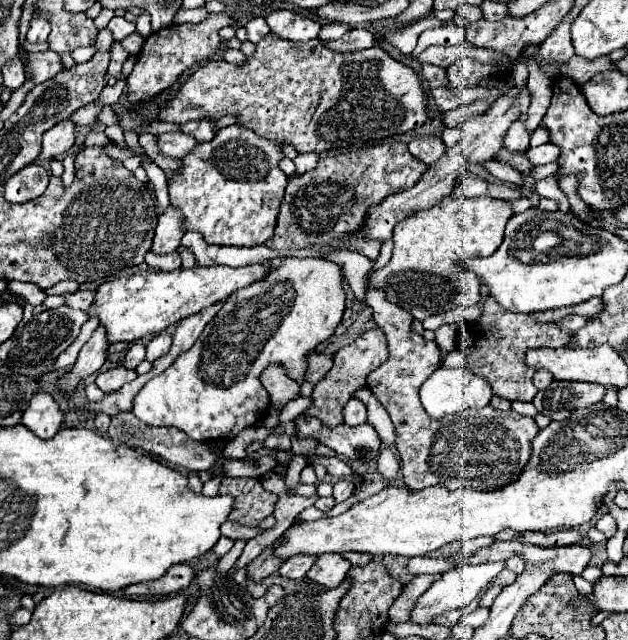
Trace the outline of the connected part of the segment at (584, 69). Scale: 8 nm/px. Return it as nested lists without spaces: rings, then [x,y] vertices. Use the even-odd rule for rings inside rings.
[[[572,56],[570,60],[566,60],[560,66],[560,72],[564,78],[570,78],[572,82],[576,82],[578,86],[582,86],[582,82],[588,82],[594,74],[604,72],[604,70],[612,70],[612,62],[602,56],[602,58],[594,58],[594,60],[584,60],[580,56]]]

